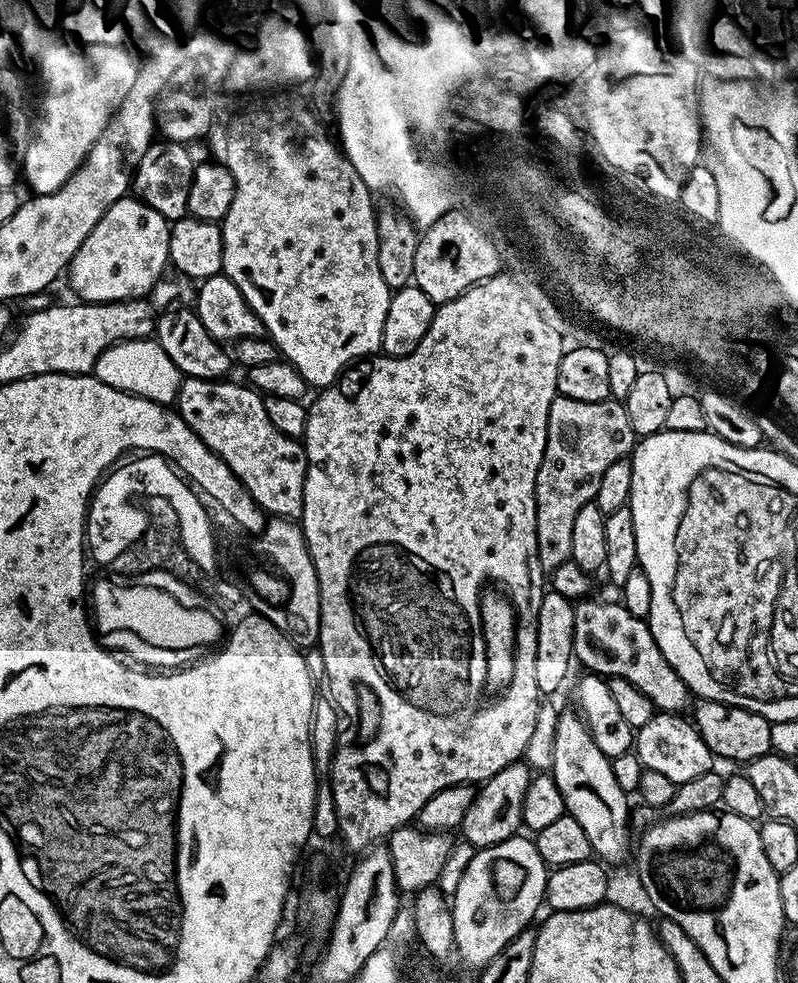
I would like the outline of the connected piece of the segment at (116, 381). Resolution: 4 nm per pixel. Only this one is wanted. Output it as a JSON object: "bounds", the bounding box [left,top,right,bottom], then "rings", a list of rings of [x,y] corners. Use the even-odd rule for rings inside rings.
{"bounds":[94,338,182,406],"rings":[[[152,338],[123,340],[120,344],[112,344],[105,352],[100,354],[94,369],[94,375],[102,382],[106,382],[106,386],[114,386],[120,392],[130,392],[134,396],[145,396],[147,400],[153,400],[156,404],[165,406],[171,405],[175,401],[177,394],[180,393],[182,379],[181,372],[177,366],[174,366],[174,362],[162,350],[162,346]]]}

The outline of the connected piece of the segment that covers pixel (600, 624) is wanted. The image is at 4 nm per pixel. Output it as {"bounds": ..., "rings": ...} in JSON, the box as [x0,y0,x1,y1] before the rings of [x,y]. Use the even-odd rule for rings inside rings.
{"bounds":[572,599,690,713],"rings":[[[581,599],[574,607],[572,651],[575,659],[579,663],[581,660],[589,673],[605,678],[626,678],[630,686],[638,686],[638,690],[650,698],[657,710],[683,713],[690,699],[689,690],[670,662],[662,658],[662,650],[658,650],[658,642],[654,642],[647,619],[630,614],[623,603],[592,599]]]}

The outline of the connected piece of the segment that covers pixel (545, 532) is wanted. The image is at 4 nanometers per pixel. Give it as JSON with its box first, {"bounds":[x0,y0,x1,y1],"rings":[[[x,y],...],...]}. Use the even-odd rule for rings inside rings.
{"bounds":[536,394,637,574],"rings":[[[559,394],[554,398],[548,415],[546,450],[536,479],[538,562],[546,574],[572,559],[574,517],[582,506],[595,501],[606,466],[625,459],[637,440],[623,403],[612,398],[602,402],[578,402]]]}

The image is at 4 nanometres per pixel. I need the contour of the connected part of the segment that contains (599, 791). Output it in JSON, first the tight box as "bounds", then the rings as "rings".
{"bounds":[550,711,630,865],"rings":[[[561,711],[554,730],[553,756],[550,774],[562,790],[564,811],[582,826],[586,838],[590,838],[593,853],[605,865],[620,864],[629,859],[628,828],[630,829],[629,793],[618,786],[609,756],[598,750],[598,742],[592,740],[590,730],[584,724],[579,711]]]}

